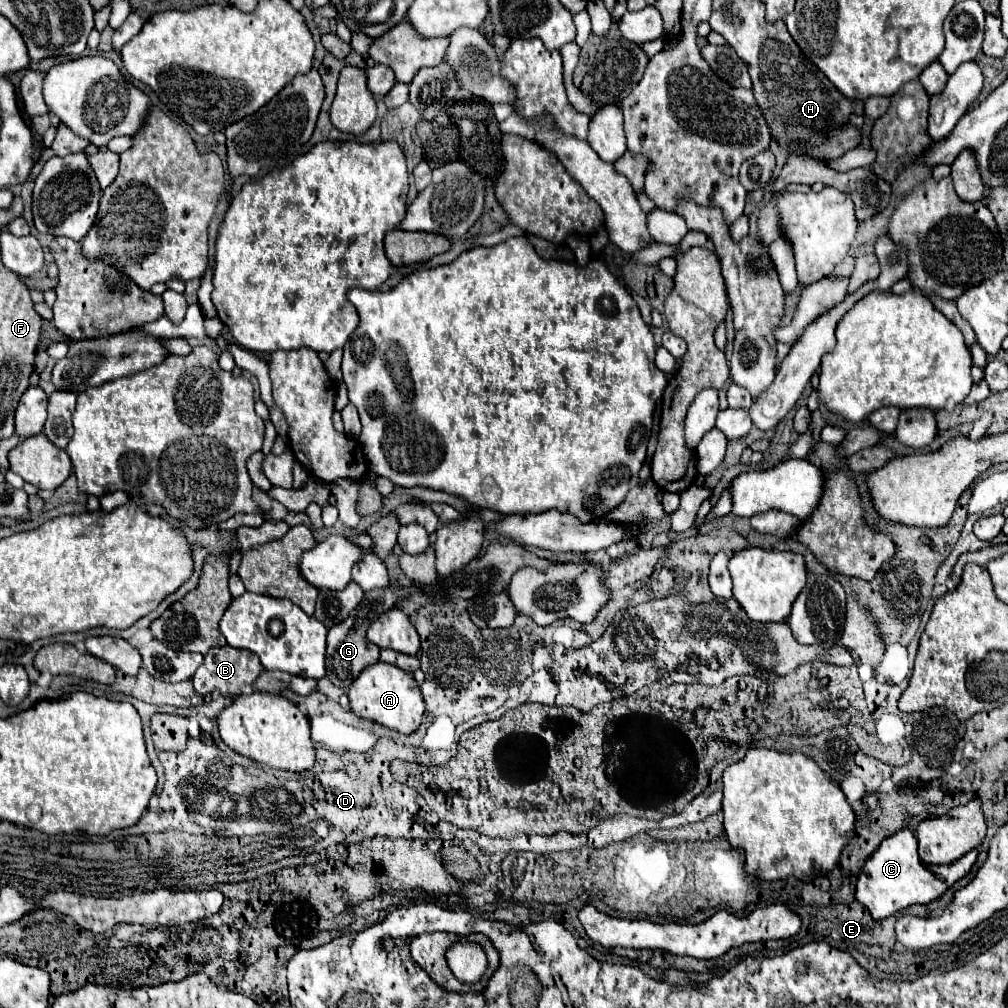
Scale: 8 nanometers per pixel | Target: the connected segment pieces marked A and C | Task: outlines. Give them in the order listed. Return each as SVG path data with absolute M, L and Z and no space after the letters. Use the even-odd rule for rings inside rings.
M383 662L371 664L359 674L359 678L349 688L349 702L351 702L351 710L355 716L379 722L401 734L415 732L425 712L423 696L413 674L391 664L383 664Z
M903 828L891 836L887 836L879 848L865 860L855 886L855 898L869 910L875 920L883 920L893 916L899 910L905 910L913 904L929 904L939 898L949 886L953 886L959 878L963 878L971 866L975 864L979 848L973 848L969 854L959 858L957 862L945 866L931 866L919 860L917 854L917 838L911 830Z

